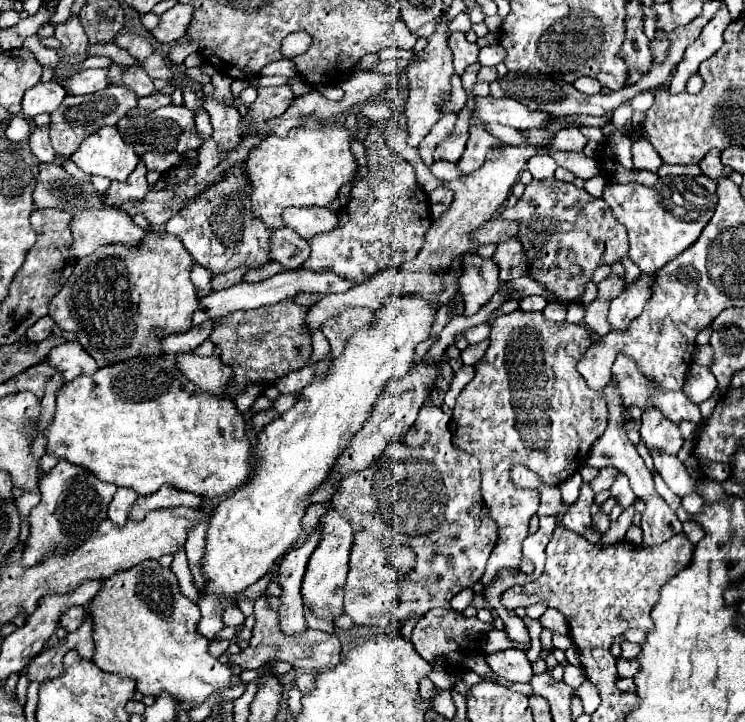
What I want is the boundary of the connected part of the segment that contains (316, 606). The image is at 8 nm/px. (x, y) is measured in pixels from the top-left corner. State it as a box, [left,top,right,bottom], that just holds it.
[302,508,354,620]

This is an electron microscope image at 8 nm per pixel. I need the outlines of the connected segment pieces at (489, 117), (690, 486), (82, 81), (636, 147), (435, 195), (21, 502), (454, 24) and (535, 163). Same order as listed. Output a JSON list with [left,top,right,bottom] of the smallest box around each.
[[474,96,552,130],[652,454,694,496],[64,70,108,96],[632,136,662,172],[430,186,454,204],[16,492,38,526],[448,13,472,35],[528,154,556,180]]

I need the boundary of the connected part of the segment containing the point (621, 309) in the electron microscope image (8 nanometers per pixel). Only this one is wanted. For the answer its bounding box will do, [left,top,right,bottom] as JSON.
[608,272,656,330]

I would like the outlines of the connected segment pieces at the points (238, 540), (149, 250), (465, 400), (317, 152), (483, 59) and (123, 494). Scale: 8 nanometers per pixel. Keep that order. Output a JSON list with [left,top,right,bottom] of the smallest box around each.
[[198,294,436,638],[50,230,198,366],[450,310,608,518],[248,124,356,230],[480,46,504,66],[108,488,136,524]]

